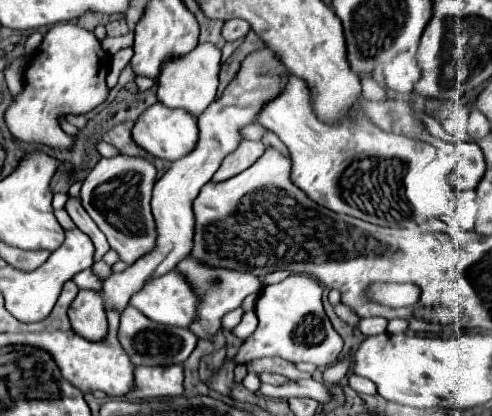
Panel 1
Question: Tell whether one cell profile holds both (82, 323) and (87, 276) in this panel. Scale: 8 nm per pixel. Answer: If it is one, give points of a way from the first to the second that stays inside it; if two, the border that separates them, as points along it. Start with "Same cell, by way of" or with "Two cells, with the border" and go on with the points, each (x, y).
Two cells, with the border (80, 290), (86, 289), (96, 291), (97, 293), (102, 293)

